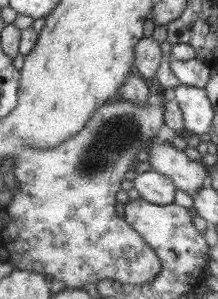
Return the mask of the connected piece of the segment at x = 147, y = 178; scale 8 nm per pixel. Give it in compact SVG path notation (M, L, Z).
M148 170L138 173L131 181L134 190L138 191L142 200L156 205L166 205L172 202L174 186L172 186L170 177Z

